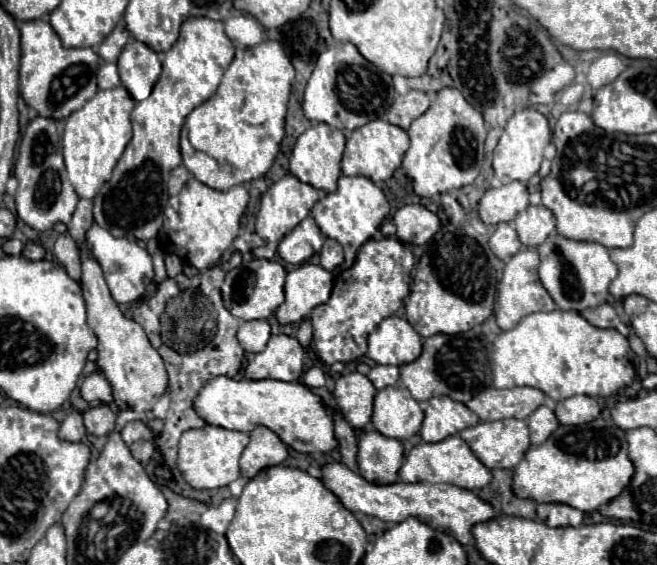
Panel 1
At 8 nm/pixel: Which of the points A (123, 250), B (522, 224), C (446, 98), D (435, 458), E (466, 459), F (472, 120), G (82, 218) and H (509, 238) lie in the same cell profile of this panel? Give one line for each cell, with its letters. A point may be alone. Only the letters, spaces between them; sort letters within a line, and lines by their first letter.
A
B
C F
D E
G
H

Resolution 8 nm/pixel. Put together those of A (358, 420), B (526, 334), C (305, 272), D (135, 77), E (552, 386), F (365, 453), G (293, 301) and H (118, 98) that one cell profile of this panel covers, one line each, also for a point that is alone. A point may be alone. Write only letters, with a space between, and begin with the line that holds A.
A
B E
C G
D
F
H

